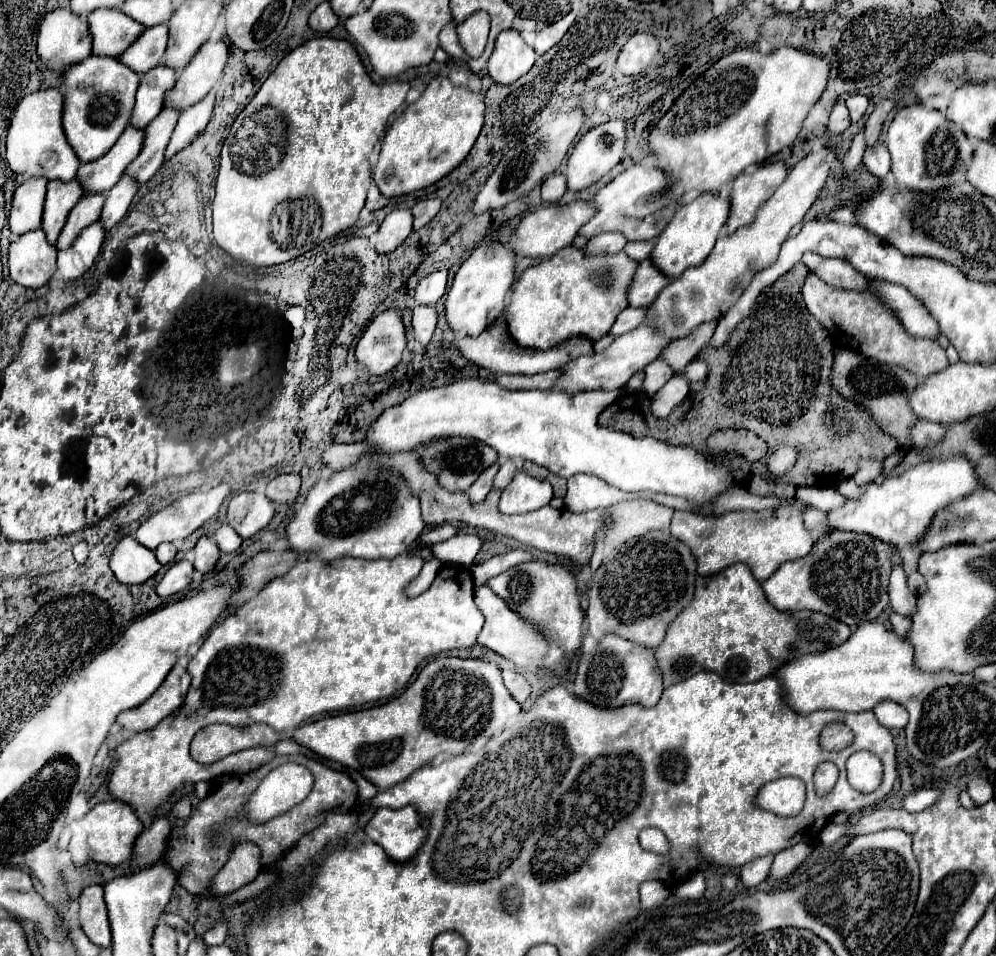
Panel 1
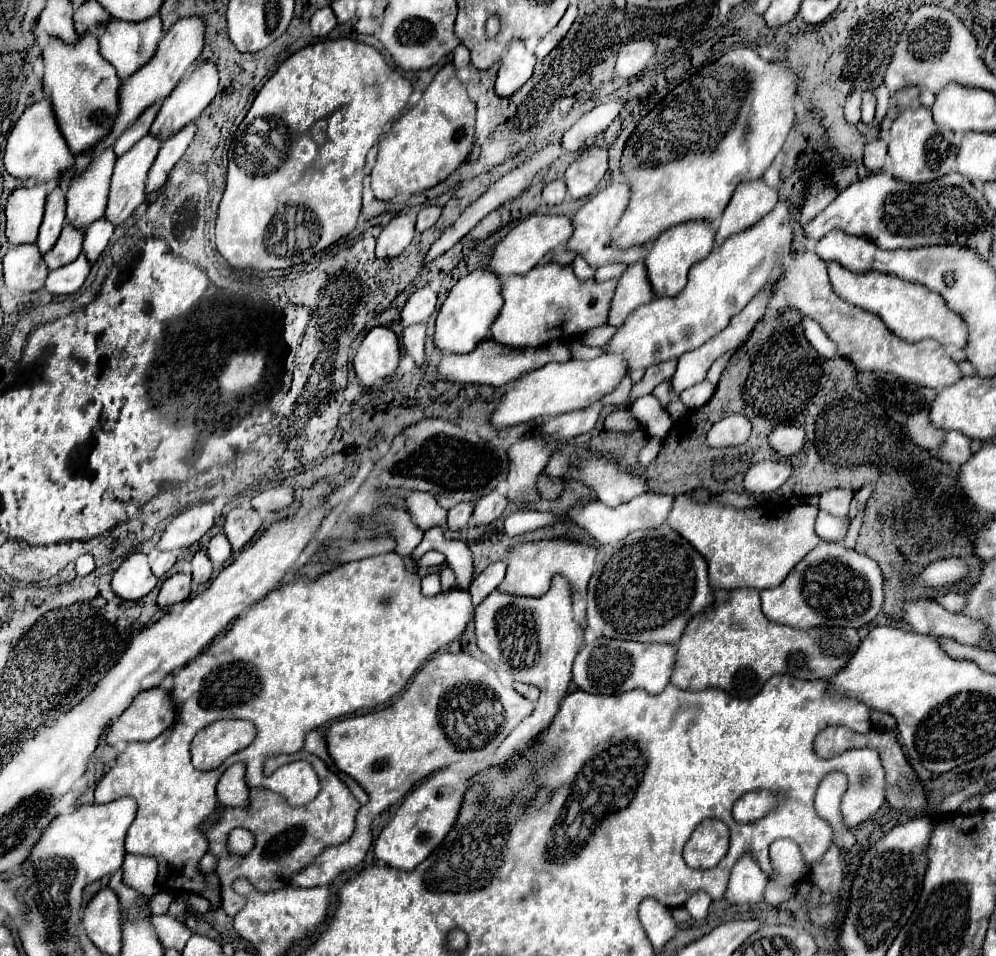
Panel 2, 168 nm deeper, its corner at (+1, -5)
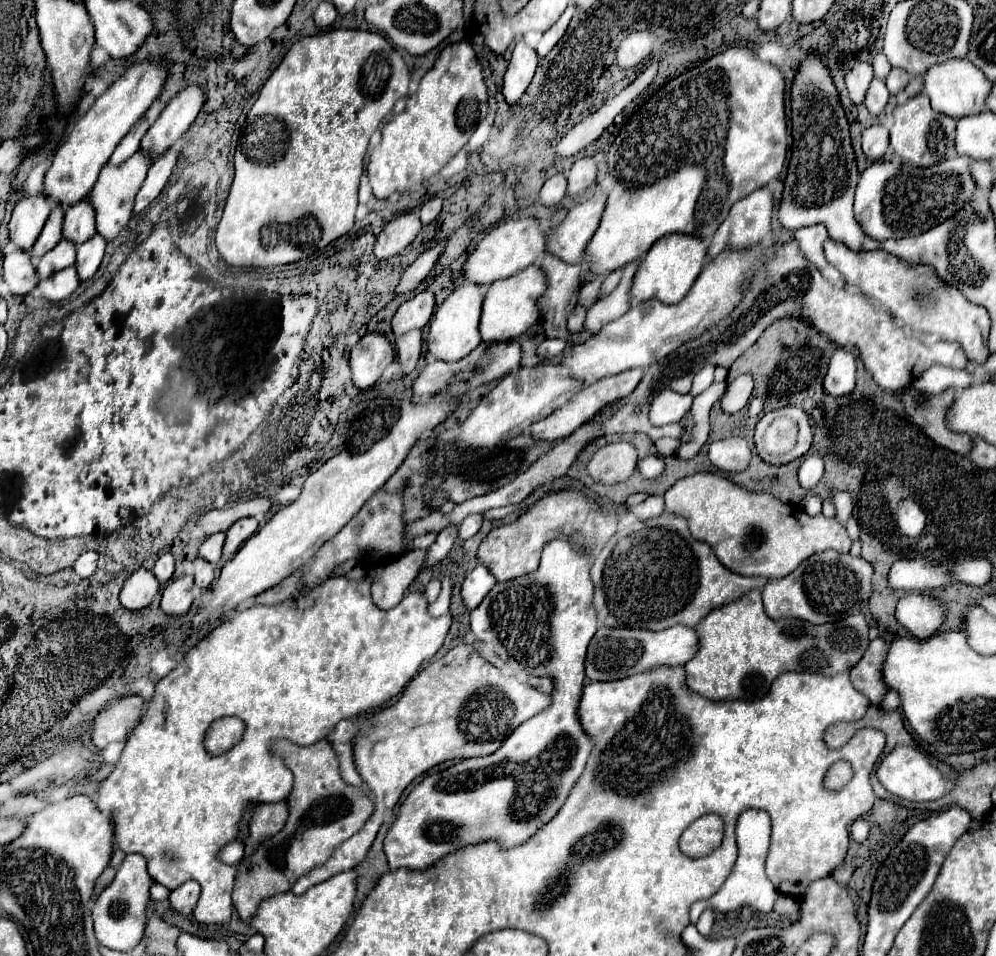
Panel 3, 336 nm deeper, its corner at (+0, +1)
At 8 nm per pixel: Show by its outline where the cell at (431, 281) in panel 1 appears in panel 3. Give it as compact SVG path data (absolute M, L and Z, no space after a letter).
M430 289L420 291L418 295L408 299L406 303L402 303L392 319L394 335L398 337L410 329L422 329L430 321L432 313L434 313L434 305L436 305L436 299Z

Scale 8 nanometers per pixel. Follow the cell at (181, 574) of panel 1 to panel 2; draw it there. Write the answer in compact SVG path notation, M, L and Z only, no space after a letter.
M175 573L163 581L159 591L159 607L169 607L173 603L181 603L191 595L191 575Z

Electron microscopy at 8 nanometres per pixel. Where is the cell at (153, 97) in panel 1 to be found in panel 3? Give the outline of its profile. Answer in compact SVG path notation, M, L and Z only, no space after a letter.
M140 119L128 133L126 133L126 137L118 143L118 147L116 147L116 151L112 153L112 157L110 157L110 161L108 163L112 163L112 165L120 165L120 163L124 163L128 157L132 157L138 149L140 149L140 141L142 141L142 137L144 137L144 133L148 131L148 119Z

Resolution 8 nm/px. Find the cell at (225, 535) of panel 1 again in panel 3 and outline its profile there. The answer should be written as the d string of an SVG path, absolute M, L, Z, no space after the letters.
M214 533L214 535L210 535L210 537L200 545L198 555L204 557L206 561L210 561L210 563L218 563L220 557L222 557L224 539L226 539L226 533Z

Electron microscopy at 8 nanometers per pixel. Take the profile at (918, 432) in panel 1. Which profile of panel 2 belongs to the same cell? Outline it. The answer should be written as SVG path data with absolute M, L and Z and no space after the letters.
M947 431L945 435L945 443L939 451L939 459L947 461L953 467L961 467L971 459L973 451L971 451L971 439L965 437L959 431Z

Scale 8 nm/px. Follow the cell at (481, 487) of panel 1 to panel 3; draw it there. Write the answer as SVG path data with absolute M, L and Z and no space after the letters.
M450 523L448 527L444 527L444 529L438 533L436 541L430 545L430 549L428 549L428 559L426 559L424 567L430 567L430 565L434 565L436 561L444 559L446 553L450 551L450 547L454 545L456 537L458 537L458 525Z

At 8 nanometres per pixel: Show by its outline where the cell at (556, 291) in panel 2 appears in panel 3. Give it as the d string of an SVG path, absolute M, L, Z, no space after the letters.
M530 265L524 271L494 281L484 297L482 317L480 317L480 335L482 341L514 341L520 335L528 333L534 325L538 325L542 311L538 305L538 299L546 291L546 273L538 265Z

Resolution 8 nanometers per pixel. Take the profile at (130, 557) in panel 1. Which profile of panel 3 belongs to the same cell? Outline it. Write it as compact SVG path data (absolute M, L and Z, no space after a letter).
M140 567L124 581L120 591L120 603L132 611L144 609L156 597L158 589L160 589L160 583L154 577L154 573L146 567Z

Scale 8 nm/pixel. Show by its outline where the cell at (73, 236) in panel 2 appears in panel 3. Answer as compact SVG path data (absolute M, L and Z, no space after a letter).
M62 239L52 251L48 251L48 253L40 259L36 271L38 271L38 277L40 277L40 279L46 279L46 277L50 277L54 271L64 269L64 267L70 267L70 265L74 265L74 263L76 263L76 245L74 245L72 241Z

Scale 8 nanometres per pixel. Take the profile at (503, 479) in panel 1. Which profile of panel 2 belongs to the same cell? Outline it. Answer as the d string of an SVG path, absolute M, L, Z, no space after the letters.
M491 491L487 495L483 495L477 503L475 503L475 511L471 515L469 525L473 527L481 527L481 525L489 525L491 521L499 519L503 515L507 507L507 497L501 491Z

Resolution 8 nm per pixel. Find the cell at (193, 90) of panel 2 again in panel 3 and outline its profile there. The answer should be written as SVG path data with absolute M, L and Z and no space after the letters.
M190 85L176 93L162 111L162 115L146 131L142 139L142 151L146 151L154 159L156 155L170 149L192 125L204 101L206 93L200 85Z

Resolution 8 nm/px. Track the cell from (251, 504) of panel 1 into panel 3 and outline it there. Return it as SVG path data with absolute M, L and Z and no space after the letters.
M242 517L238 519L228 531L226 531L226 543L224 543L224 559L230 559L242 543L252 537L258 529L258 519L256 517Z

